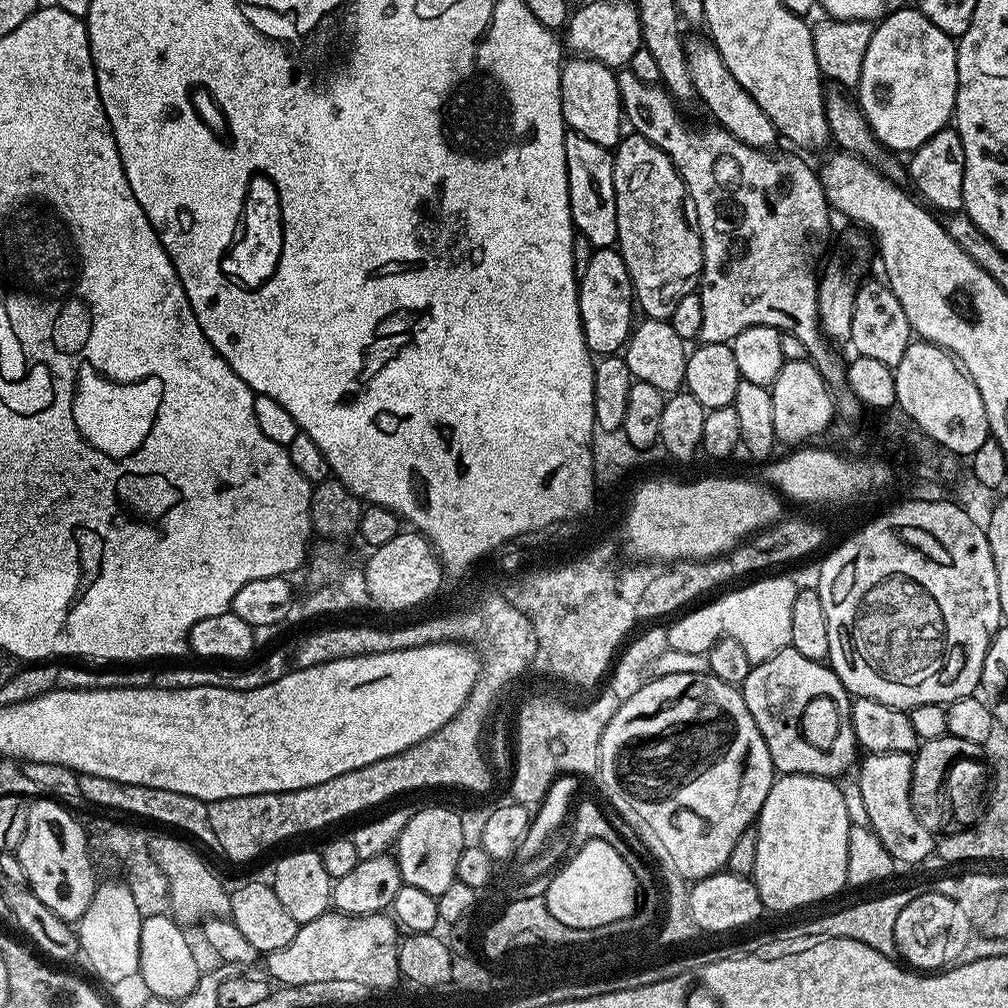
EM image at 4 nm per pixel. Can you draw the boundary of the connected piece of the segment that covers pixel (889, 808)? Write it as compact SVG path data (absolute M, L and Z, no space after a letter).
M869 752L858 764L863 819L872 832L878 834L882 846L890 850L893 860L900 866L920 864L934 852L933 832L918 822L918 816L910 806L912 757L913 753L910 752Z

